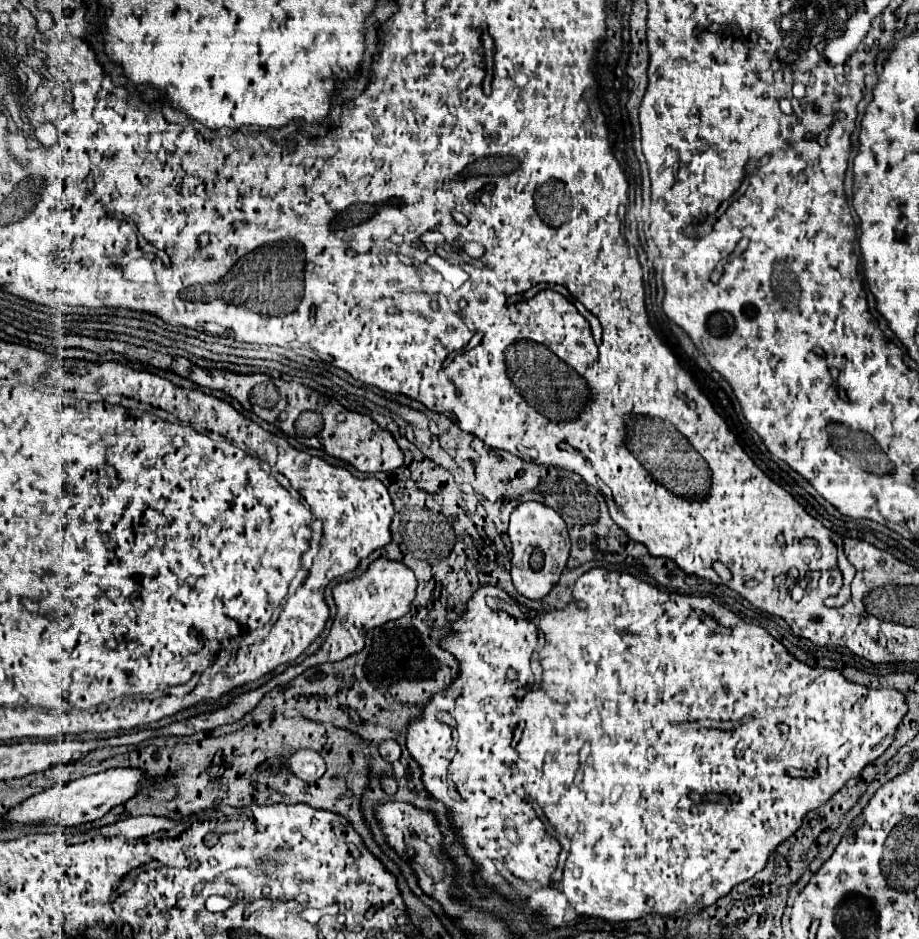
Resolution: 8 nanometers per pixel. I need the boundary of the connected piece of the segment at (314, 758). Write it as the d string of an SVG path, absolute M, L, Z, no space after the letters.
M308 748L294 752L288 758L288 768L292 768L292 772L306 782L314 782L322 778L322 774L326 772L324 758L316 750L308 750Z

